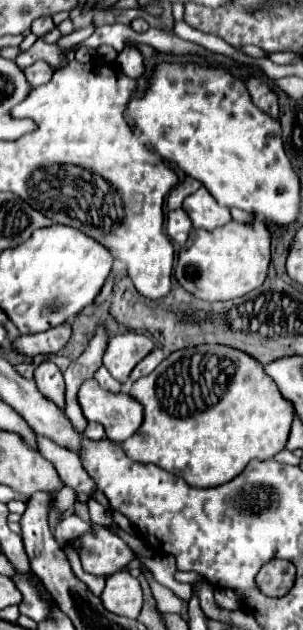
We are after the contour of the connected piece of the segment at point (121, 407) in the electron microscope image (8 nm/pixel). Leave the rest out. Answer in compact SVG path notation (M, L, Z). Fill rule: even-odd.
M94 380L82 382L78 390L78 404L88 422L98 422L112 442L124 442L142 424L144 410L128 394L112 394L98 386Z

